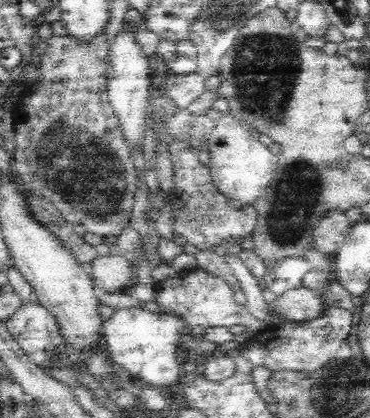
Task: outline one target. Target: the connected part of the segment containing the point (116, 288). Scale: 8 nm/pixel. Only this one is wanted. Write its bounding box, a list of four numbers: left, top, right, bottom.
[87,254,133,293]

